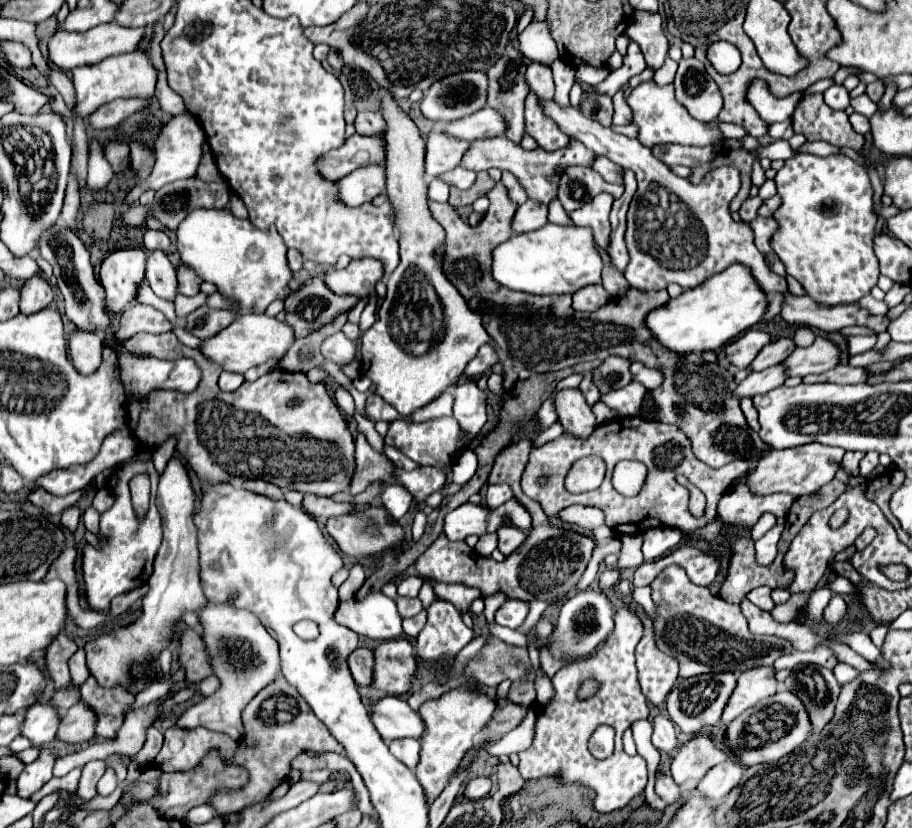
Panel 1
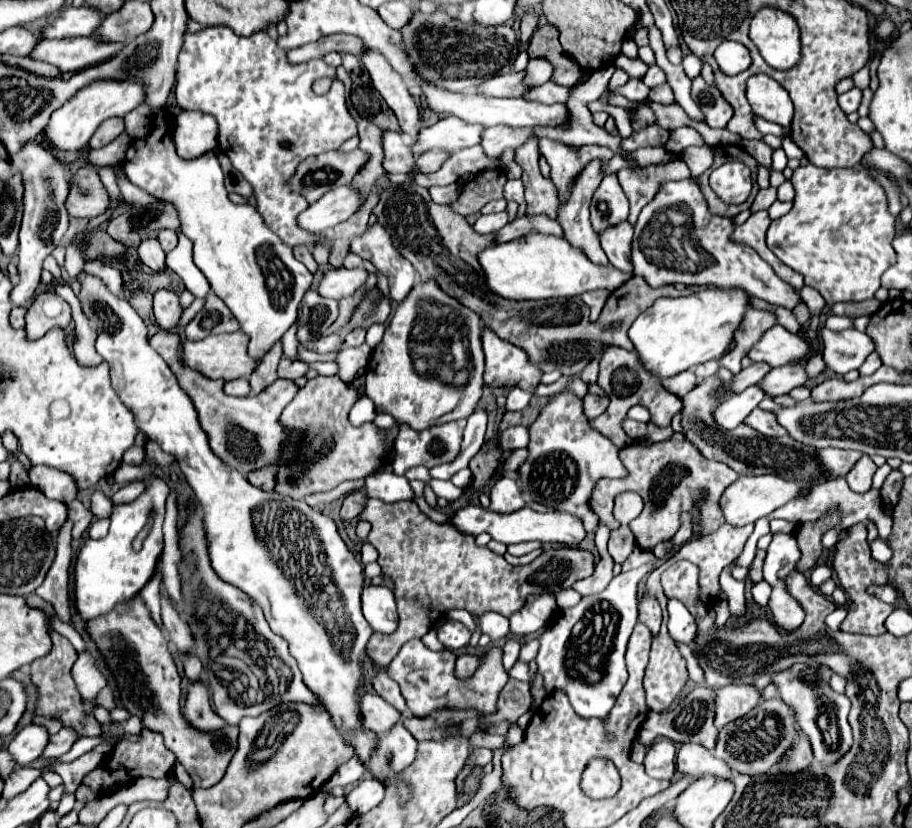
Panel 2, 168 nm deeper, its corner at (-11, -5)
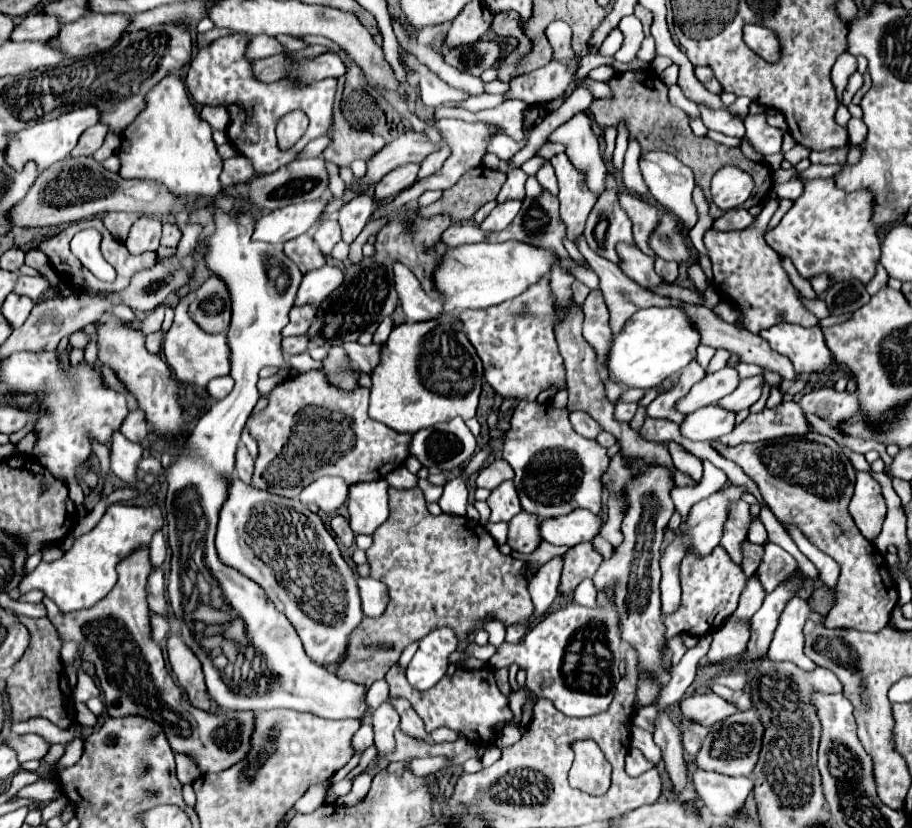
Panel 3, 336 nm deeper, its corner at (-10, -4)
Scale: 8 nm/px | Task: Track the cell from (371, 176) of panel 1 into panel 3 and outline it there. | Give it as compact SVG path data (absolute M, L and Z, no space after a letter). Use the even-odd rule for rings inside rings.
M322 199L274 209L256 219L252 239L272 245L282 245L314 229L320 219L320 213L322 213Z

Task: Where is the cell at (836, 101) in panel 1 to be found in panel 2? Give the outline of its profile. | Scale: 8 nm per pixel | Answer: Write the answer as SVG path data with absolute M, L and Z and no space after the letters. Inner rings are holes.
M851 88L849 92L841 94L841 96L839 96L839 104L841 104L841 110L843 110L845 114L857 112L857 108L861 106L861 90L859 90L859 88Z

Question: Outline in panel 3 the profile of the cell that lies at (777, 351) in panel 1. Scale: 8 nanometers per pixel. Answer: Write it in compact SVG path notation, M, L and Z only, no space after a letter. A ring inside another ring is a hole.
M724 367L712 375L706 375L702 381L698 381L690 393L686 397L682 397L676 403L676 411L680 411L682 415L688 415L700 407L708 407L712 403L716 403L718 399L722 399L726 393L730 393L730 389L734 389L734 385L738 385L740 377L736 373L736 369L732 367Z

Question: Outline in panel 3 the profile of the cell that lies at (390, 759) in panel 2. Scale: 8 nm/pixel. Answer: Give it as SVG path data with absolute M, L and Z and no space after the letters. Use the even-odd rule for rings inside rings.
M384 701L372 715L374 725L374 743L378 747L378 753L390 753L394 749L394 731L400 725L400 717L396 709L390 705L390 701Z

